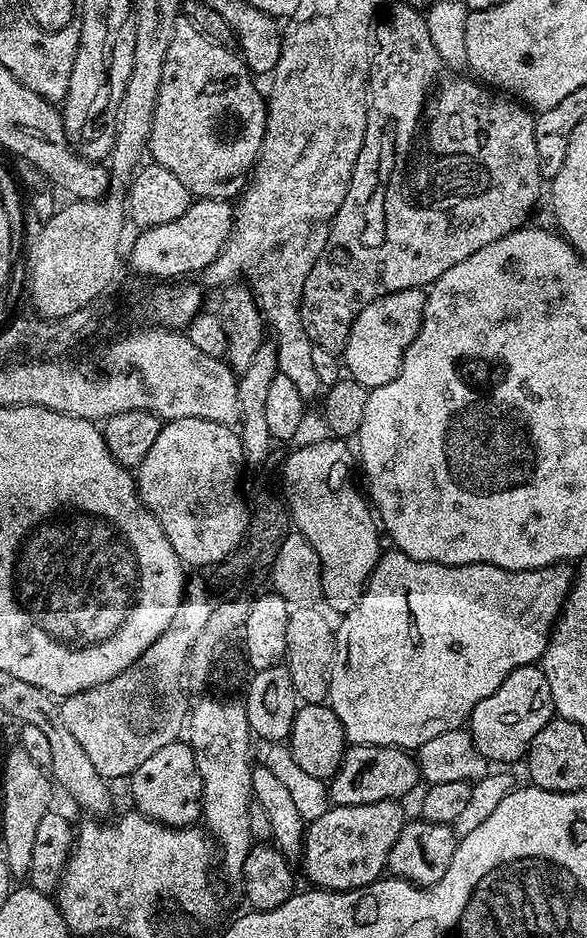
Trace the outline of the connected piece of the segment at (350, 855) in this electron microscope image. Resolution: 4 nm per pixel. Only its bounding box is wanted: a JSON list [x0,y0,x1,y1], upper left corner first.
[302,800,406,892]

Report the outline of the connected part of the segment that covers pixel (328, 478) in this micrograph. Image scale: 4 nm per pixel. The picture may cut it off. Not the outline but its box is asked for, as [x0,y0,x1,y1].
[283,438,382,614]

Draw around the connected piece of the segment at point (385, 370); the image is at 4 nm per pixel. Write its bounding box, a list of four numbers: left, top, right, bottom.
[342,288,425,390]

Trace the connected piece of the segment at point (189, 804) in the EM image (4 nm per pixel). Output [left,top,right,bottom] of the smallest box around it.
[131,742,202,828]

